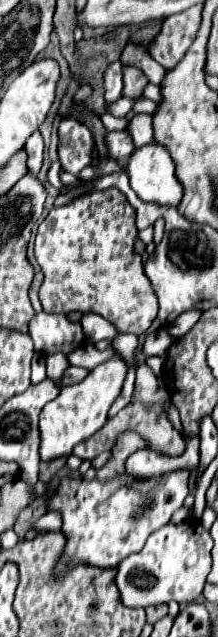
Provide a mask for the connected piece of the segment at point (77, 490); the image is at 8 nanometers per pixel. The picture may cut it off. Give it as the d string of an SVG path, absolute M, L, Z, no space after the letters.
M176 470L156 478L126 476L122 480L116 478L110 484L64 476L52 496L46 500L48 512L62 514L62 534L66 536L66 544L52 578L64 578L78 564L114 568L126 556L138 552L148 536L166 526L172 514L182 508L184 498L190 494L188 478L190 470Z

